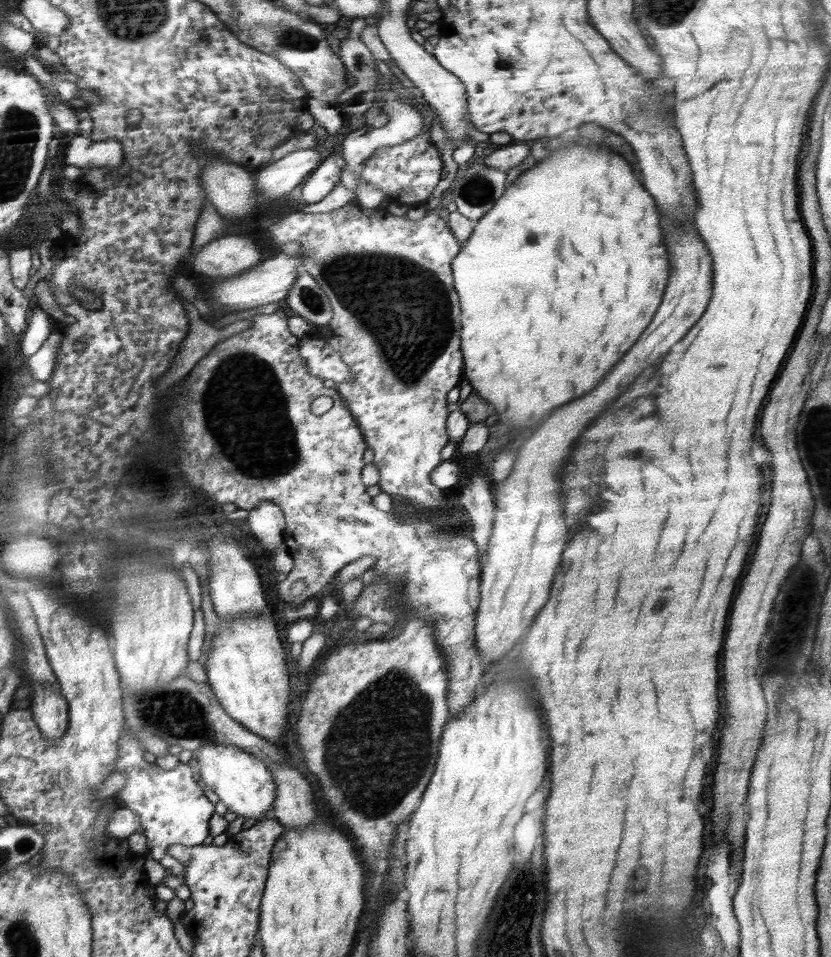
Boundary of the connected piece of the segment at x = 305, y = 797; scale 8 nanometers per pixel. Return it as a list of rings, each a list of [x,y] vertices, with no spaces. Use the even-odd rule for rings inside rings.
[[[284,762],[264,764],[274,776],[276,799],[272,816],[285,828],[304,827],[316,820],[316,804],[310,783],[300,771]]]

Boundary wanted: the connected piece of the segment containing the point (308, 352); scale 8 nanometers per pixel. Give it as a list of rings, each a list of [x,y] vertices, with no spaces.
[[[312,334],[300,341],[298,353],[304,358],[310,376],[334,380],[335,384],[352,381],[350,368],[342,360],[340,352],[328,349],[328,339]]]

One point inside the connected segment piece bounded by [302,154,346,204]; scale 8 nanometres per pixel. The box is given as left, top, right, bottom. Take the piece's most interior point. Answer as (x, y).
(322, 180)

